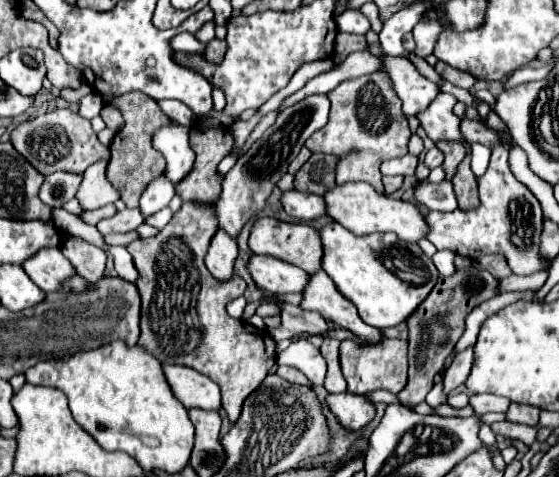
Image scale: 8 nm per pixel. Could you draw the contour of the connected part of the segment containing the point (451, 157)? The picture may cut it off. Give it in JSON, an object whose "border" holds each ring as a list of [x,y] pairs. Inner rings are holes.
{"border":[[[439,142],[437,148],[443,150],[443,154],[445,154],[445,162],[443,162],[445,180],[453,180],[459,162],[465,158],[465,148],[457,146],[457,142]]]}

